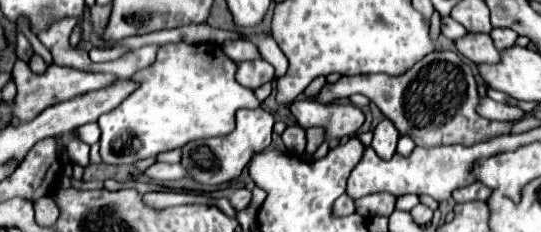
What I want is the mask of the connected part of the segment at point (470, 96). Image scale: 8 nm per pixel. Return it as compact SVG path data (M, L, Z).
M437 50L419 60L401 76L343 76L335 84L325 84L325 88L313 100L329 104L335 100L349 98L351 94L367 96L391 122L395 122L399 134L411 136L417 146L477 144L507 134L511 130L511 122L491 122L475 112L475 106L479 104L477 84L471 68L463 62L457 52Z

